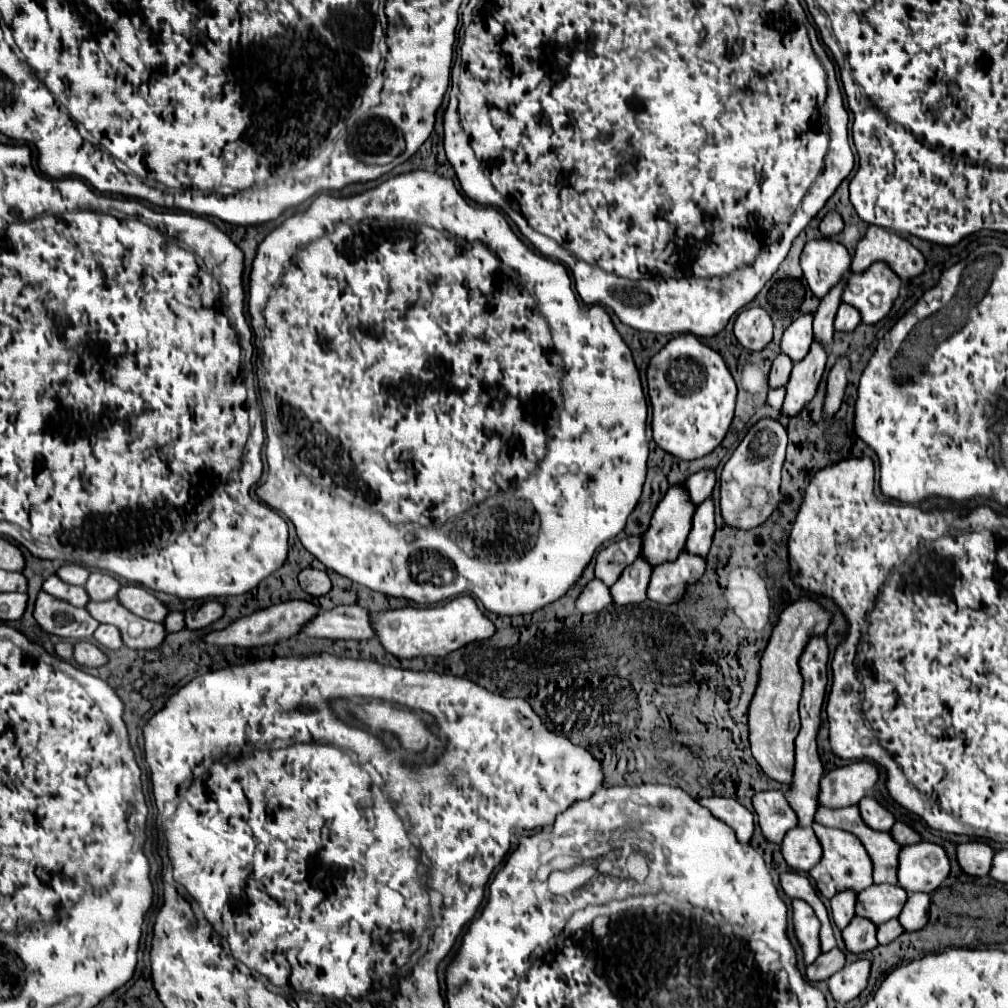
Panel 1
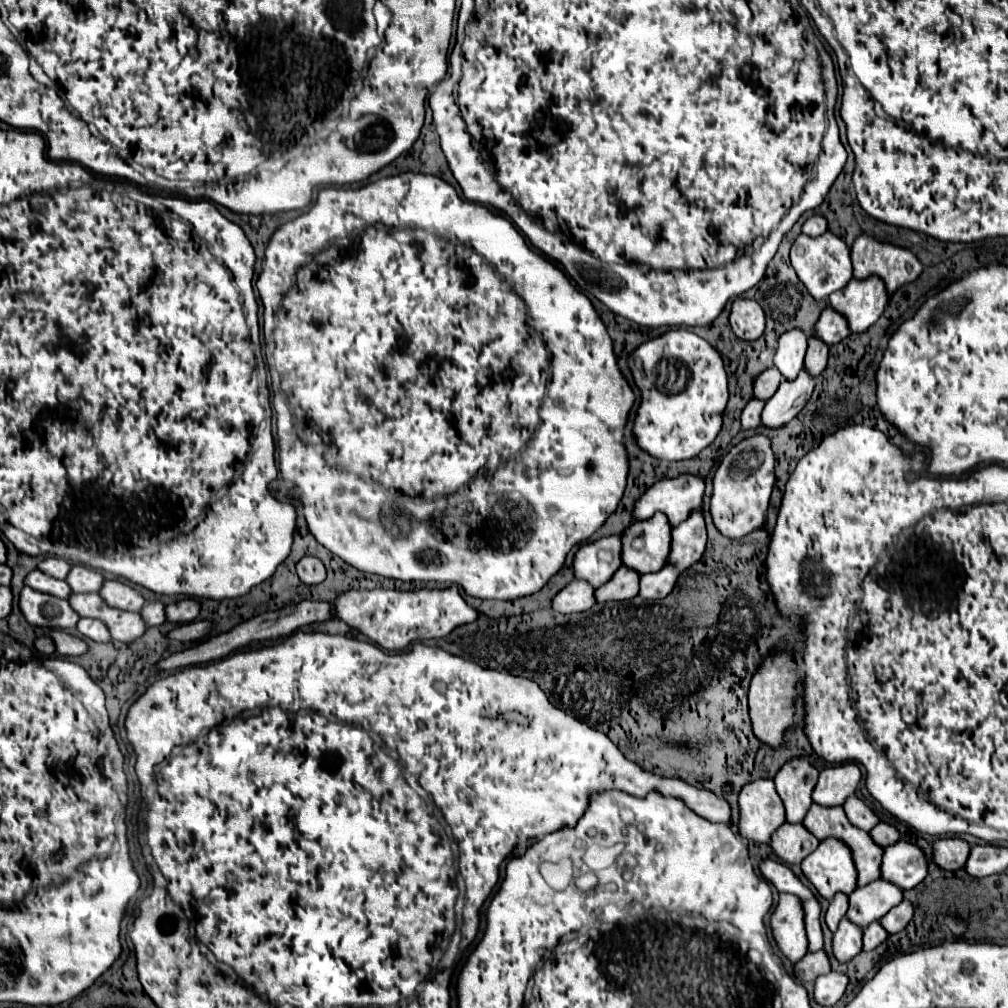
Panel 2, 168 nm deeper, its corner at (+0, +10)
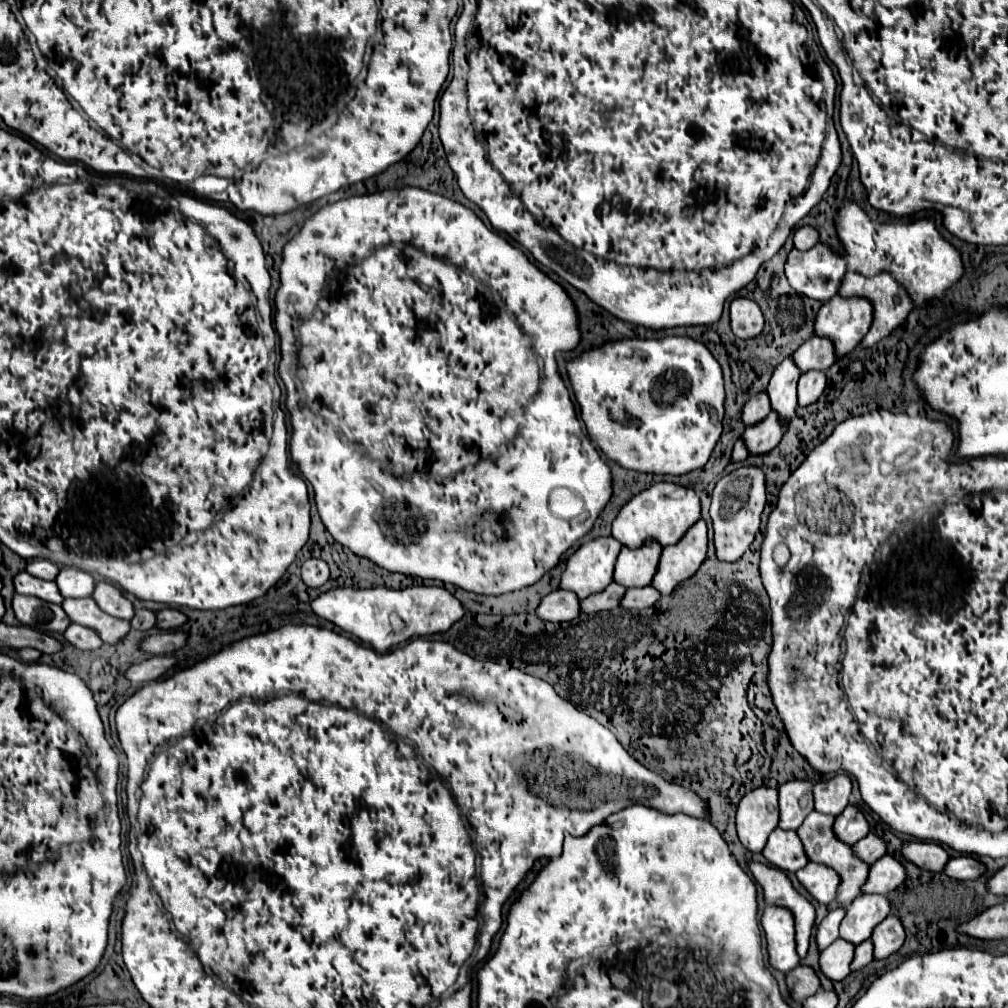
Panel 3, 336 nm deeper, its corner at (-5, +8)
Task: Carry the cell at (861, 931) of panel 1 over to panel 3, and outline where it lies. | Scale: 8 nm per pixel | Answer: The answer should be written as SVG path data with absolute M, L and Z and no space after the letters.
M837 938L829 948L825 948L819 954L819 968L821 968L821 972L829 980L833 980L833 982L843 980L849 974L849 964L851 964L853 950L855 948L851 948L851 944L847 944L845 940Z

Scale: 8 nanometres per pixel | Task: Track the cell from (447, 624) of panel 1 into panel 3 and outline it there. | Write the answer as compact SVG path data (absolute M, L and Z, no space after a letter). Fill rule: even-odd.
M411 586L403 590L389 590L387 587L369 588L333 588L329 592L319 594L311 602L311 610L341 630L353 634L361 642L371 644L377 652L387 652L391 646L397 646L413 636L429 636L437 632L445 632L457 622L465 610L457 598L453 598L445 588L439 586ZM391 614L401 620L401 630L395 632L391 626Z

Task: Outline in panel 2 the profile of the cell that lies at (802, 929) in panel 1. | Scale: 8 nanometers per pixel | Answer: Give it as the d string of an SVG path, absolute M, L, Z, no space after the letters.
M780 894L778 906L772 914L772 934L788 960L798 962L804 954L808 954L804 908L800 898L794 894Z

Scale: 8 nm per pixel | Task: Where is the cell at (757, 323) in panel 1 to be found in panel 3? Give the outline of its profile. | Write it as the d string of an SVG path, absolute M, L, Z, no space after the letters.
M735 298L729 306L731 310L731 330L737 338L749 340L759 336L763 330L763 314L759 306L749 298Z

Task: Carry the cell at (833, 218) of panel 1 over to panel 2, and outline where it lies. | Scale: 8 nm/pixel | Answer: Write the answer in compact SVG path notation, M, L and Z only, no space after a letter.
M820 214L810 216L810 218L804 222L804 226L802 226L802 232L808 234L808 236L820 236L820 234L824 234L826 230L828 230L828 220L826 220L824 216L820 216Z

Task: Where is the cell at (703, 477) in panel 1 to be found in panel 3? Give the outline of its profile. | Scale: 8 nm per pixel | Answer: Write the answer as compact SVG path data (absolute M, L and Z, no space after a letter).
M659 482L643 490L639 496L633 496L633 500L629 500L621 508L621 512L613 520L611 536L621 546L627 546L627 548L641 548L647 540L655 540L661 546L669 546L669 544L677 544L677 540L687 532L687 528L695 524L695 520L699 518L701 518L699 496L691 488Z

